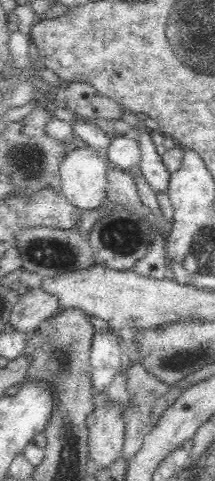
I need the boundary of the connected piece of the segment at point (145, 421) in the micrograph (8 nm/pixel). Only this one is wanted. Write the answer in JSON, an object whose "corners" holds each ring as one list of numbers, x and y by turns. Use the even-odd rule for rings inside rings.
{"corners":[[139,361,127,369,126,388,129,399,123,410,125,427,121,456,130,461,143,446,146,434,154,427,150,412,168,386,148,373]]}

